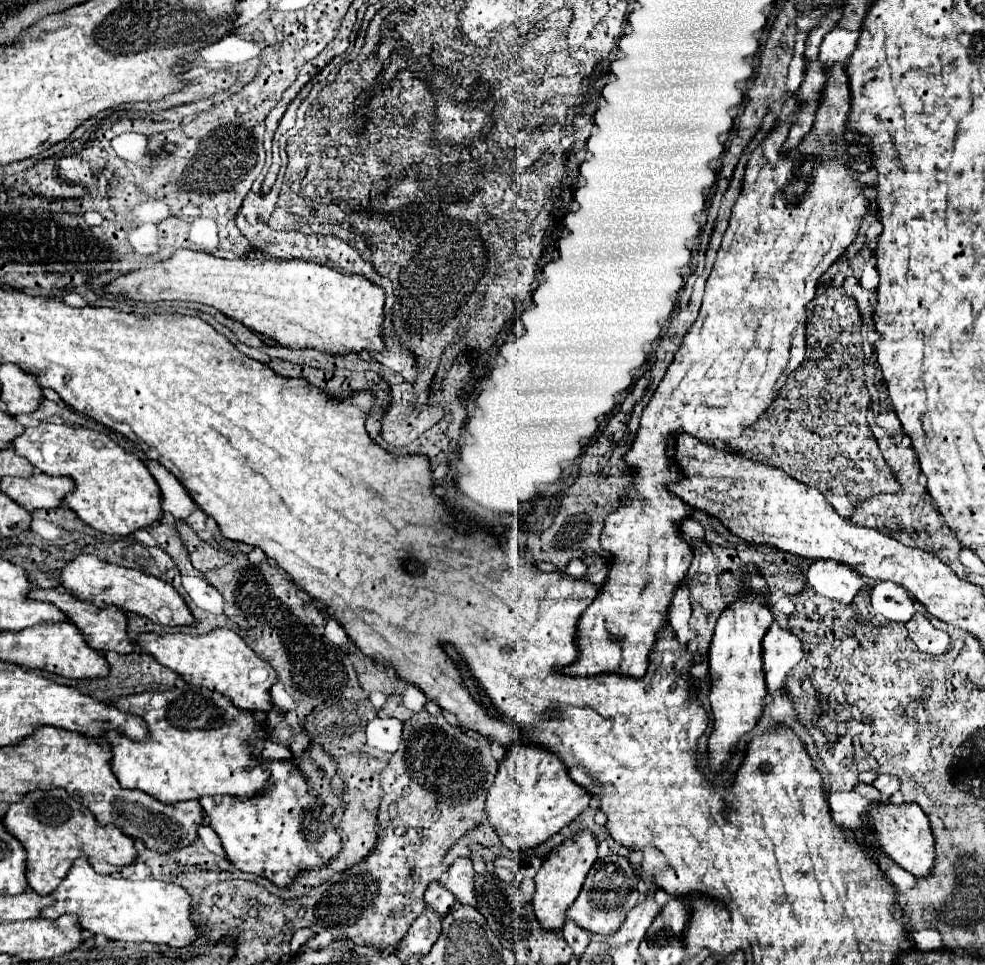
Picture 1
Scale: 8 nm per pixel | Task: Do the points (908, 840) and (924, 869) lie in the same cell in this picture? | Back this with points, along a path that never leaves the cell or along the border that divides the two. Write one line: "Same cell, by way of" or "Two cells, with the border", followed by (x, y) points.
Same cell, by way of (916, 855)

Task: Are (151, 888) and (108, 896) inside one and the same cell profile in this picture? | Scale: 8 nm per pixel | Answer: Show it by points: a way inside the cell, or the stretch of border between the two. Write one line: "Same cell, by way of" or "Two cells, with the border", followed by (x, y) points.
Same cell, by way of (129, 885)

